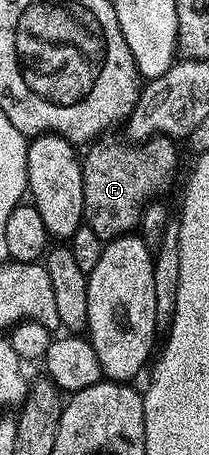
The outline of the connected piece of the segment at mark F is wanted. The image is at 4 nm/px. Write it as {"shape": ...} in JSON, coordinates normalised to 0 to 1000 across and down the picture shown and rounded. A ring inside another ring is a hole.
{"shape":[[[804,301],[722,303],[703,312],[545,321],[478,310],[388,347],[397,369],[397,484],[498,527],[584,523],[684,486],[684,462],[703,446],[785,433],[780,424],[837,400],[837,371],[856,365],[842,314]]]}

